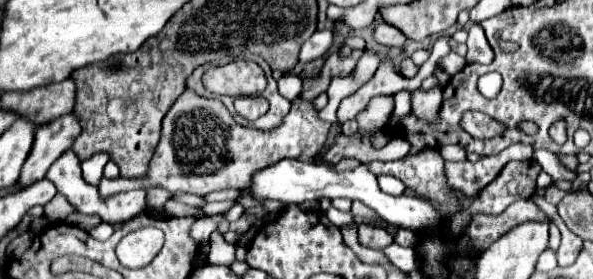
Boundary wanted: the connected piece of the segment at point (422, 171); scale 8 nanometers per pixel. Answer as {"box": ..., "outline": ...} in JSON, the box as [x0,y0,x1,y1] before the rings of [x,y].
{"box":[367,149,457,211],"outline":[[[425,149],[417,155],[409,155],[399,161],[371,161],[367,163],[367,169],[371,173],[387,173],[399,177],[417,195],[439,203],[443,211],[455,211],[457,199],[447,187],[443,165],[445,161],[437,149]]]}

